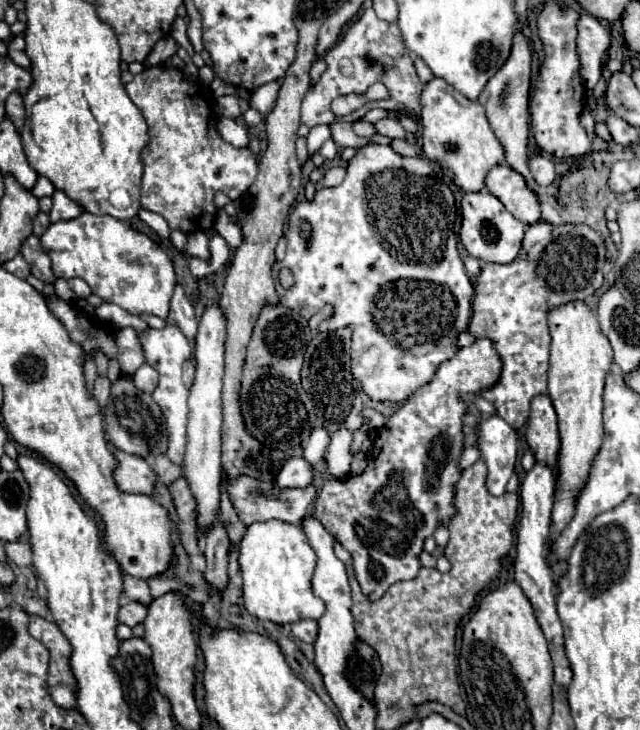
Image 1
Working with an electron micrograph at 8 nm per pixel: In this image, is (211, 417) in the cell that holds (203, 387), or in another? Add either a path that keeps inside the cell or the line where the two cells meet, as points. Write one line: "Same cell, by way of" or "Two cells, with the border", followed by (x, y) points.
Same cell, by way of (202, 403)

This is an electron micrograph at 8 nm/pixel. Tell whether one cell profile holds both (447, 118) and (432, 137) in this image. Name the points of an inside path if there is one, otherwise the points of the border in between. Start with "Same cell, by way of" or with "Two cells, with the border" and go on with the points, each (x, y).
Same cell, by way of (436, 130)

